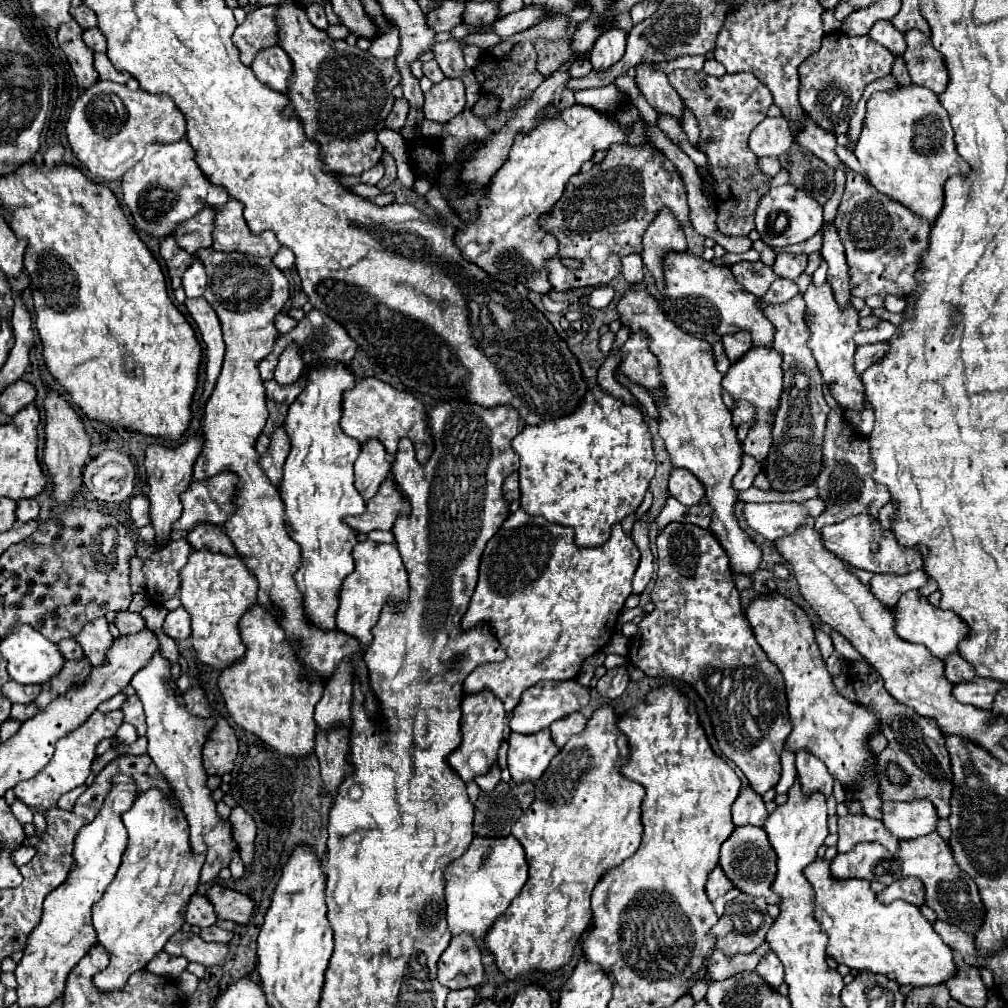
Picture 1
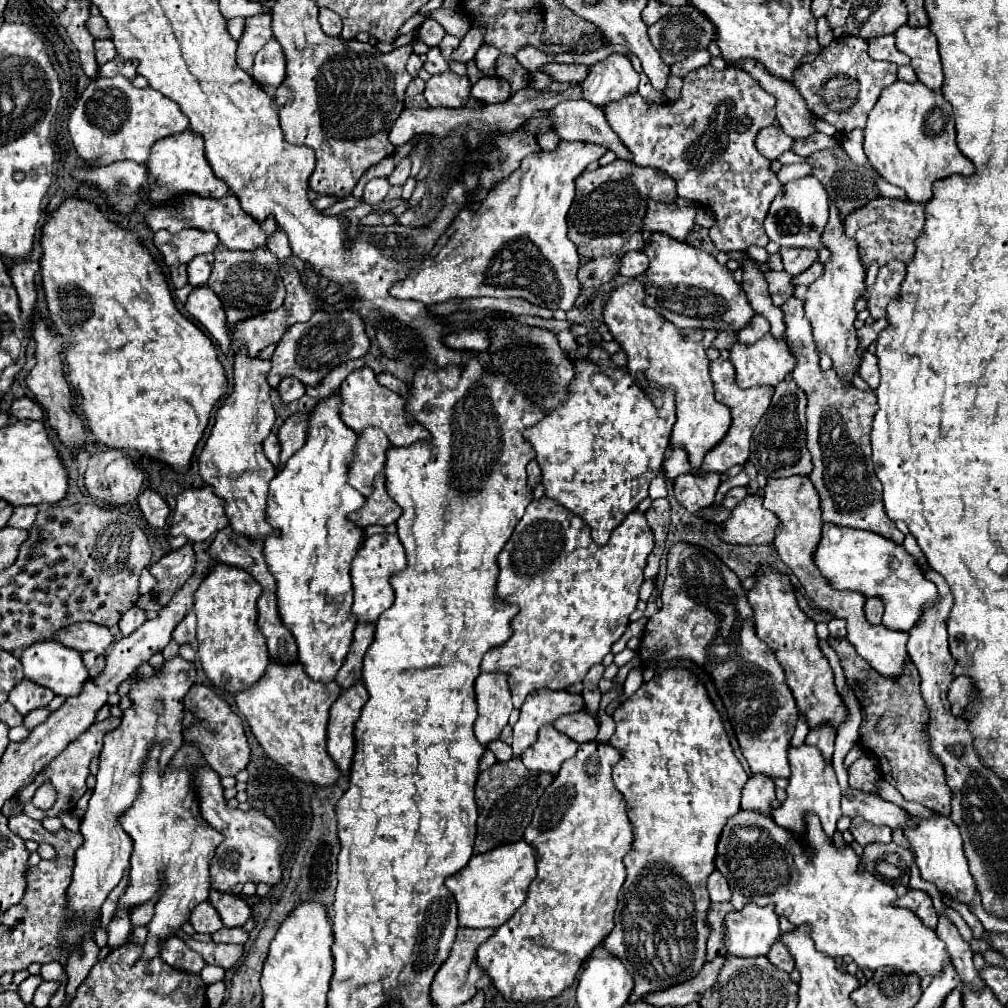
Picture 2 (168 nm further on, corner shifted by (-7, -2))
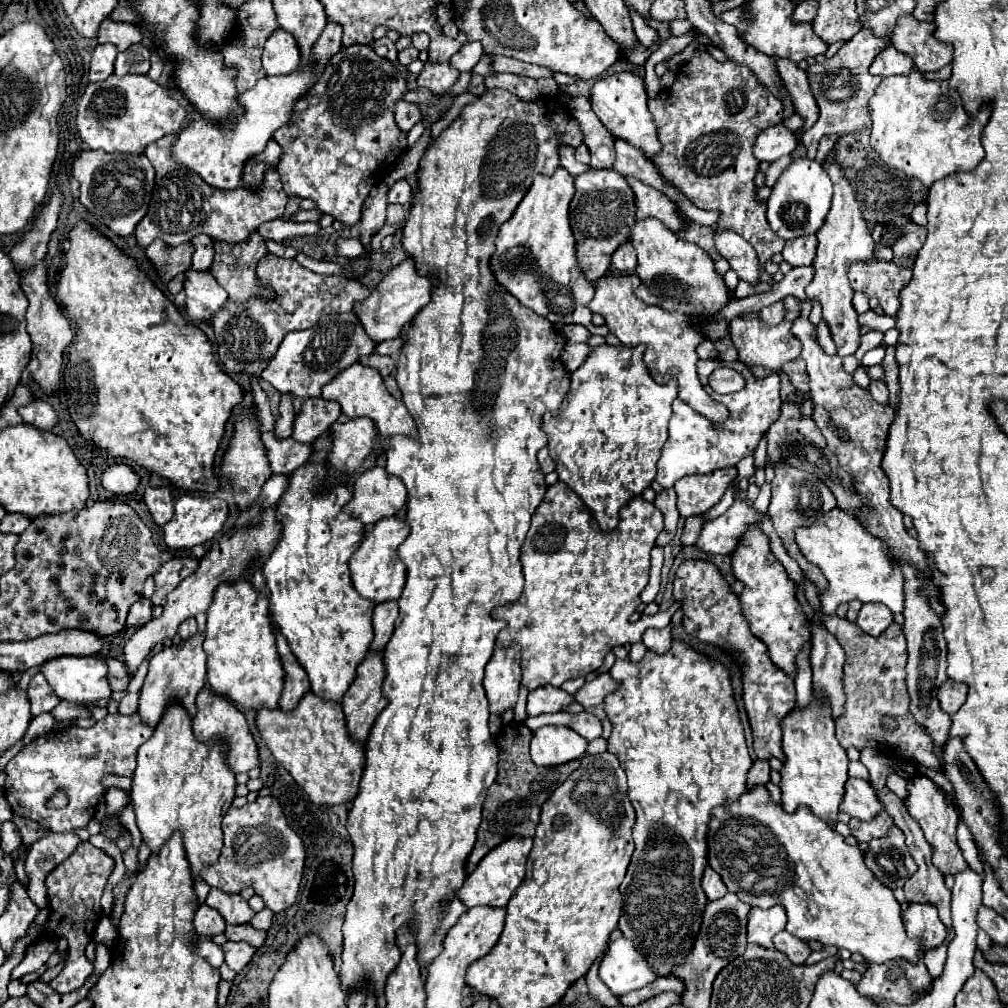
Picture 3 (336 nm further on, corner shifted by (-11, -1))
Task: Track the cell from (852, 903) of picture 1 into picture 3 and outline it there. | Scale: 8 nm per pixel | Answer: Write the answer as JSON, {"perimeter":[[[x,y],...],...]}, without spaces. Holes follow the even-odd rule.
{"perimeter":[[[765,787],[747,789],[737,801],[713,809],[707,831],[707,863],[721,875],[727,891],[735,893],[743,903],[757,905],[761,909],[769,909],[773,905],[785,907],[789,919],[785,929],[799,939],[861,953],[871,963],[885,963],[899,957],[911,963],[917,961],[921,941],[907,937],[900,903],[893,897],[893,891],[881,885],[867,869],[859,847],[847,845],[843,835],[839,835],[823,819],[815,817],[807,807],[797,807],[795,813],[787,813],[769,797]]]}

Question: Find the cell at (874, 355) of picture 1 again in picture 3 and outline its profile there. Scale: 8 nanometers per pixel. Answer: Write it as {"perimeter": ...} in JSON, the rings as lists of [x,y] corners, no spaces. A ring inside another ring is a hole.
{"perimeter":[[[873,381],[871,387],[869,387],[869,393],[877,403],[887,403],[889,391],[887,391],[887,385],[883,381]]]}

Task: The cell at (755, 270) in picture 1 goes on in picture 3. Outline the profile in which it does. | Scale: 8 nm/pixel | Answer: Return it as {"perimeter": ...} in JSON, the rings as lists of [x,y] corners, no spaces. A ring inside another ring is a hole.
{"perimeter":[[[785,297],[783,303],[785,303],[785,307],[787,307],[785,321],[795,321],[795,319],[801,315],[801,303],[799,303],[799,299],[795,299],[795,297]]]}

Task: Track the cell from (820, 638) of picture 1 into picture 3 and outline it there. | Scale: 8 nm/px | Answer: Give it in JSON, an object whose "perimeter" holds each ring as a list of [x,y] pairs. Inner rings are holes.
{"perimeter":[[[835,507],[827,511],[827,515],[821,515],[813,525],[797,527],[795,537],[801,553],[821,569],[829,583],[821,593],[821,607],[827,615],[833,615],[841,603],[851,599],[861,599],[861,603],[881,603],[893,613],[903,611],[901,567],[889,557],[883,541],[867,533],[855,517],[845,515]]]}

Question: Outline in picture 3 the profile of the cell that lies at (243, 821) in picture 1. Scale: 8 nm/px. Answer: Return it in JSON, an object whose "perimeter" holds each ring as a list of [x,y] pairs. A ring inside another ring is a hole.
{"perimeter":[[[265,907],[263,911],[255,913],[255,917],[251,919],[251,925],[253,925],[255,929],[263,929],[263,931],[267,931],[267,929],[271,927],[271,921],[273,921],[273,913]]]}

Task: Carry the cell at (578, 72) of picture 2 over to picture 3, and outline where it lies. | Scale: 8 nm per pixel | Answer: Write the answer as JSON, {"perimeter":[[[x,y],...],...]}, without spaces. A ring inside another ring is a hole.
{"perimeter":[[[493,57],[491,67],[495,73],[517,73],[517,75],[525,75],[525,77],[533,77],[533,79],[541,79],[541,77],[553,77],[553,71],[539,67],[539,65],[531,65],[531,63],[523,63],[511,57]]]}

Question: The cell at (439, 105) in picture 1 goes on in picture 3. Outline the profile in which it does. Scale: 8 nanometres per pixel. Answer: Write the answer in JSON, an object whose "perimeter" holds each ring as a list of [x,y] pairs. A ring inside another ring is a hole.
{"perimeter":[[[425,63],[423,71],[417,75],[417,85],[427,87],[433,93],[447,93],[449,87],[457,81],[459,71],[449,63]]]}

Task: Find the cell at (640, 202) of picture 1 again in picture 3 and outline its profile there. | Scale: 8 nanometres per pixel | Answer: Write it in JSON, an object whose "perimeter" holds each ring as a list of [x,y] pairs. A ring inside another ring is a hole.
{"perimeter":[[[589,169],[575,177],[575,195],[569,207],[569,219],[579,267],[587,281],[597,281],[607,275],[615,249],[629,241],[631,227],[635,223],[635,195],[625,177],[615,169]]]}

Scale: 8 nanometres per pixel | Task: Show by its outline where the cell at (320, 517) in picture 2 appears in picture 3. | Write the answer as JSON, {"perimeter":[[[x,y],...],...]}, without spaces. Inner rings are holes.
{"perimeter":[[[319,437],[313,447],[315,453],[311,455],[311,461],[289,475],[289,489],[285,491],[277,507],[277,515],[283,523],[283,535],[275,551],[263,565],[263,575],[269,589],[269,611],[273,625],[287,639],[293,655],[307,671],[311,691],[325,701],[341,701],[357,675],[359,663],[369,653],[367,647],[371,647],[373,635],[371,611],[375,609],[375,603],[363,599],[349,579],[347,561],[351,559],[353,551],[357,551],[363,539],[363,523],[357,523],[357,519],[353,517],[337,515],[341,513],[347,499],[351,499],[351,491],[349,487],[335,487],[335,491],[327,495],[315,493],[315,489],[325,481],[323,477],[327,475],[327,451],[331,447],[331,441],[327,437]]]}

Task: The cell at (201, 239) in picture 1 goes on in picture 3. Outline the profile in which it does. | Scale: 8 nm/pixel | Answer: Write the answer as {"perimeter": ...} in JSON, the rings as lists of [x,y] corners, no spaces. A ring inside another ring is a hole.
{"perimeter":[[[155,239],[145,249],[145,255],[153,263],[159,279],[163,283],[169,283],[175,275],[185,273],[191,267],[193,247],[191,247],[191,243],[183,243],[183,245],[177,245],[177,247],[167,247],[163,241]]]}

